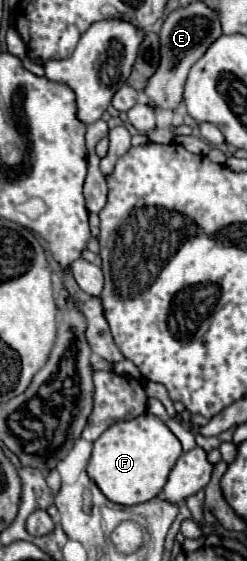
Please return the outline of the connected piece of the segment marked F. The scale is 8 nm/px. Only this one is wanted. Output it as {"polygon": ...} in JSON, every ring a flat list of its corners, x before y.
{"polygon":[[145,413,137,419,115,423,93,443,87,473,109,501,119,505,139,505,161,493,165,479,181,453,181,443,167,425,159,417]]}

